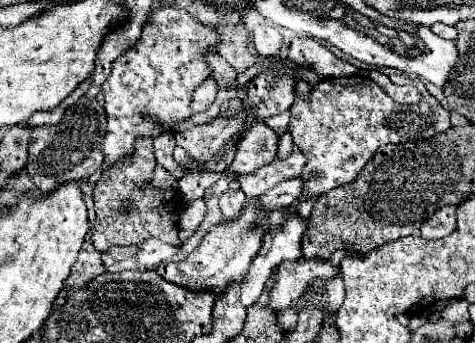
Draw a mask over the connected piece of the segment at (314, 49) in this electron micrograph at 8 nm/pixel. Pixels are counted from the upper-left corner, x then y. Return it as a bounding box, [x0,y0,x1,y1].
[289,38,359,76]

